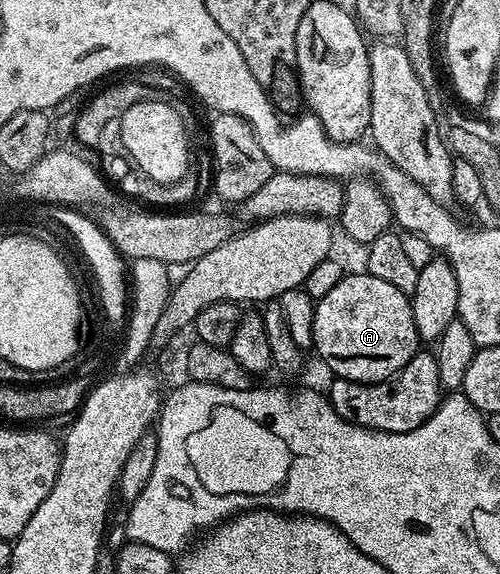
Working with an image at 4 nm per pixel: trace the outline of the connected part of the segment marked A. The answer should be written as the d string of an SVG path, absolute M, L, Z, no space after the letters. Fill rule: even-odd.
M366 272L344 273L337 288L318 298L313 316L313 340L314 353L319 353L320 360L332 370L332 375L348 378L350 382L384 382L405 368L421 349L421 339L413 324L410 297L393 288L393 284L385 284L385 280L377 280L377 276Z

